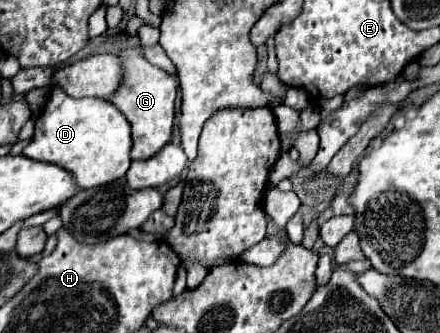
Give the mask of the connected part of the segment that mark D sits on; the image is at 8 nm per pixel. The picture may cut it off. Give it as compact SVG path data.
M53 87L51 97L35 123L35 137L23 149L29 159L55 163L71 171L81 189L123 179L131 167L131 125L115 105L105 99L73 99Z

